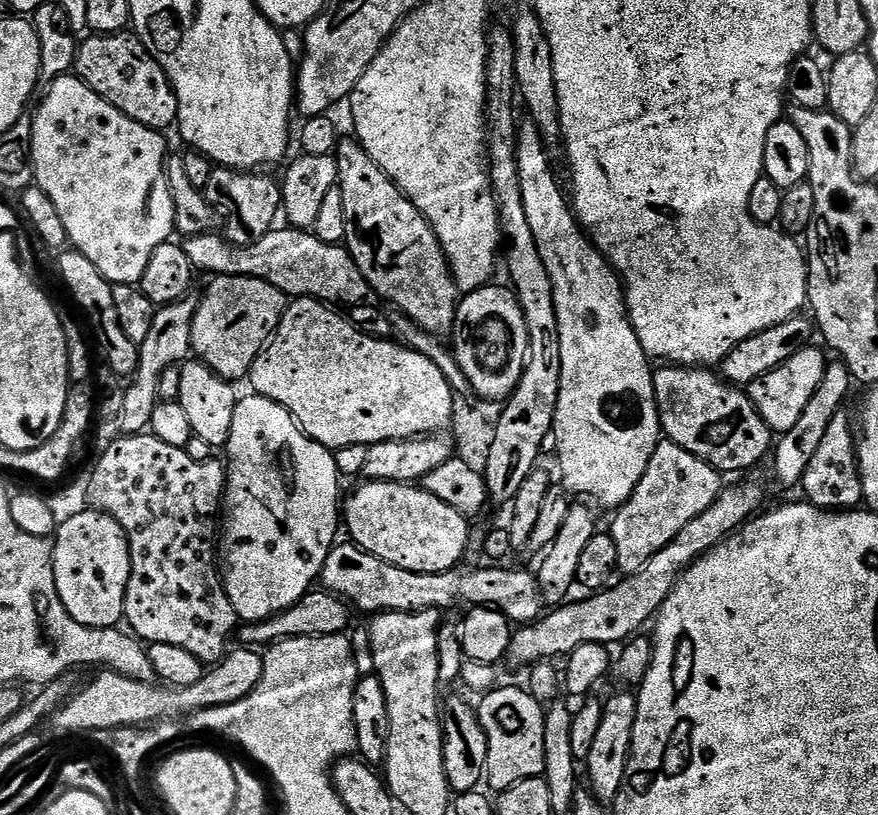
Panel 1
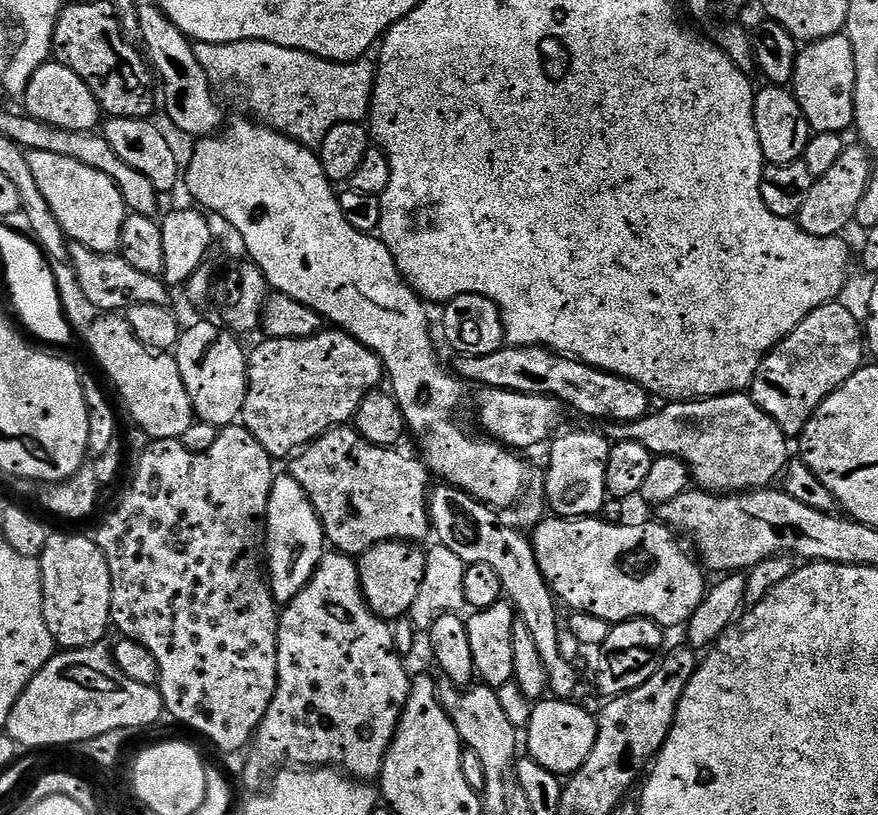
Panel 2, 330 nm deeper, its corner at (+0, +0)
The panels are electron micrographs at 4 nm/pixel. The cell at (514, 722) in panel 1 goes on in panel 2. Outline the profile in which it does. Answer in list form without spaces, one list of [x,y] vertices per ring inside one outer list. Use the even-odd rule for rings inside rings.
[[[541,698],[532,704],[528,734],[527,755],[532,757],[538,766],[546,766],[553,774],[567,778],[577,772],[586,762],[590,750],[594,750],[597,717],[592,716],[580,704],[572,704],[568,698]]]

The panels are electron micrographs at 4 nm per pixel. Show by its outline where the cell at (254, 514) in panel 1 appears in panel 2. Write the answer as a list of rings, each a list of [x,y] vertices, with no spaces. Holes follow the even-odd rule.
[[[291,474],[277,475],[274,486],[270,490],[266,521],[266,572],[268,583],[272,585],[272,597],[276,599],[277,605],[288,605],[312,581],[316,567],[320,565],[320,560],[324,555],[326,555],[324,527],[306,494],[306,490],[302,490],[302,486]]]

